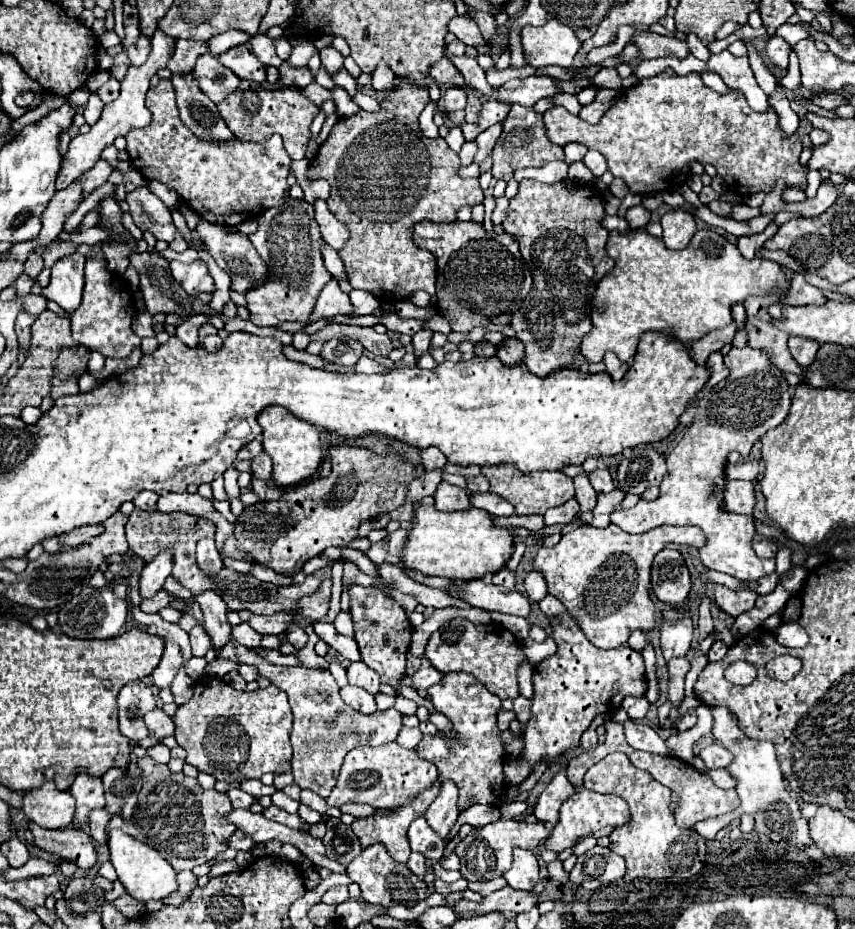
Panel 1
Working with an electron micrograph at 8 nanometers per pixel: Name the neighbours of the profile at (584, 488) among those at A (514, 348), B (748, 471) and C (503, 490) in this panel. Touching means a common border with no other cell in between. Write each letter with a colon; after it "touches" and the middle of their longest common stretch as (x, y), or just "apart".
A: apart
B: apart
C: touches (574, 487)

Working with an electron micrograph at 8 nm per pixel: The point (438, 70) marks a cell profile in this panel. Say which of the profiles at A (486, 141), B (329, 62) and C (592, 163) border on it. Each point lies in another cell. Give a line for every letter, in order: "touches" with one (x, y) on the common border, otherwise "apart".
A: apart
B: apart
C: apart

